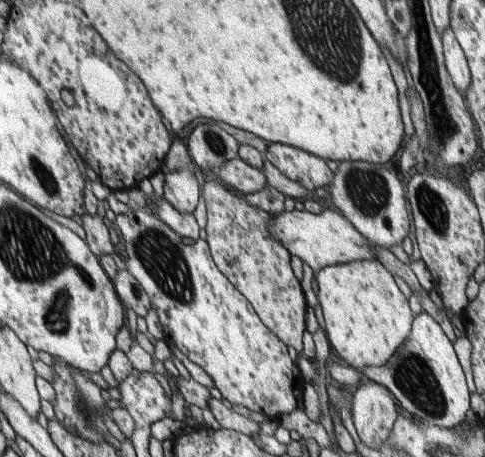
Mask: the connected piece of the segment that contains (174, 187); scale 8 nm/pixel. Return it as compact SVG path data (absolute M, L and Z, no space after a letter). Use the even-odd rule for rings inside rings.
M191 167L183 168L164 177L164 199L182 214L193 214L201 197L193 172Z

